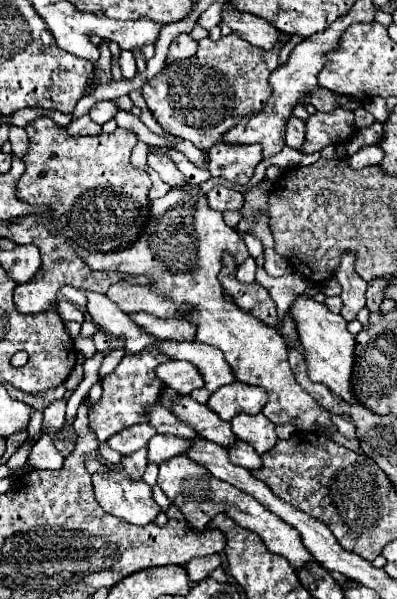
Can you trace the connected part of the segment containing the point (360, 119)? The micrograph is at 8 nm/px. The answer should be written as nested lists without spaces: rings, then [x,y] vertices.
[[[358,108],[354,112],[354,118],[356,118],[356,128],[366,128],[366,126],[372,126],[376,122],[374,116],[370,112],[366,112],[364,108]]]

